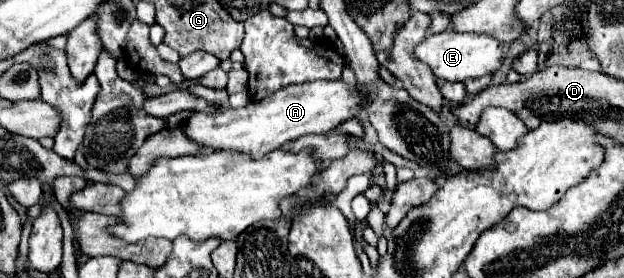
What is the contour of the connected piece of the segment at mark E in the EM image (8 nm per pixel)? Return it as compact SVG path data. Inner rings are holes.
M442 31L436 35L426 37L418 47L416 47L416 57L424 63L430 65L434 75L438 79L446 81L460 81L464 83L466 79L478 79L482 75L492 75L502 67L502 61L506 57L504 45L494 39L492 35L486 33L458 33L458 31Z

